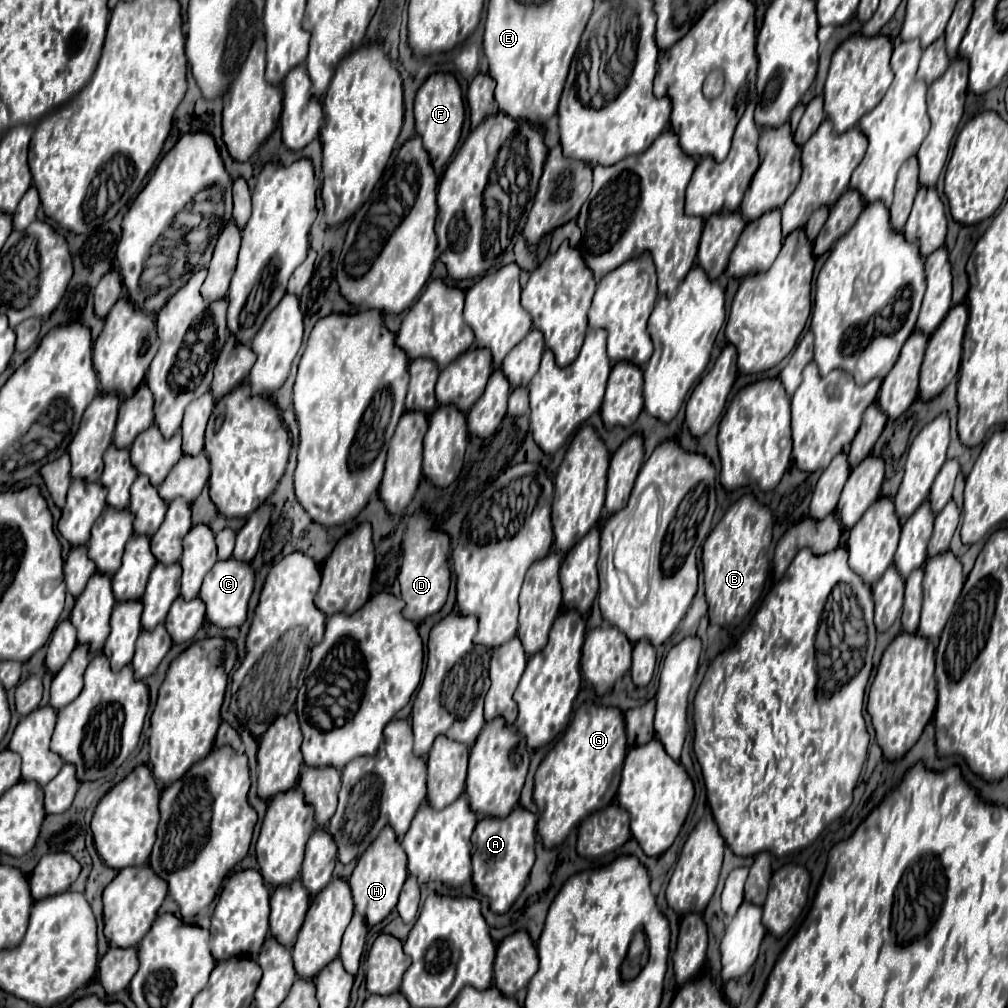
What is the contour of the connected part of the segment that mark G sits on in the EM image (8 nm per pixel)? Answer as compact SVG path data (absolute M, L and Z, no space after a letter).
M593 703L579 707L571 725L535 773L533 797L539 809L537 831L547 849L561 845L585 817L611 805L621 781L625 755L627 735L623 713L615 707L605 709Z

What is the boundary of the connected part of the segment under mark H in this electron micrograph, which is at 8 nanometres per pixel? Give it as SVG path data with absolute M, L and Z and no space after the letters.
M387 825L379 839L375 839L375 843L371 843L371 847L359 857L357 867L349 879L351 891L353 891L353 899L355 899L355 911L359 911L367 923L367 927L373 927L377 923L381 923L397 905L399 901L399 893L401 887L407 879L409 871L407 871L407 855L401 849L395 831Z

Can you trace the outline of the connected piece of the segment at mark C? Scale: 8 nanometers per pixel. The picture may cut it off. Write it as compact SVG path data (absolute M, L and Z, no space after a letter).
M235 559L217 561L215 567L207 573L207 579L203 581L203 587L199 593L199 599L207 607L209 623L213 623L221 629L241 627L247 619L247 605L249 605L249 597L253 593L253 585L255 585L255 575L247 563L235 563Z

